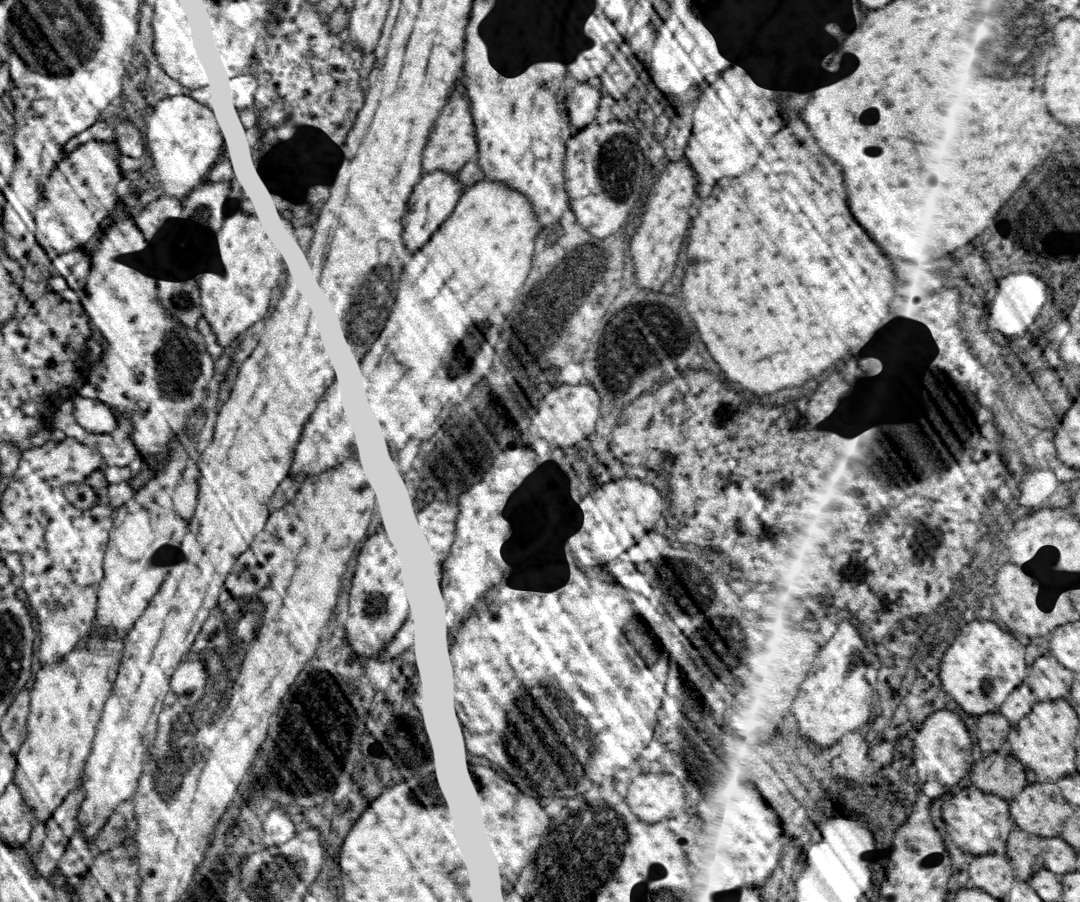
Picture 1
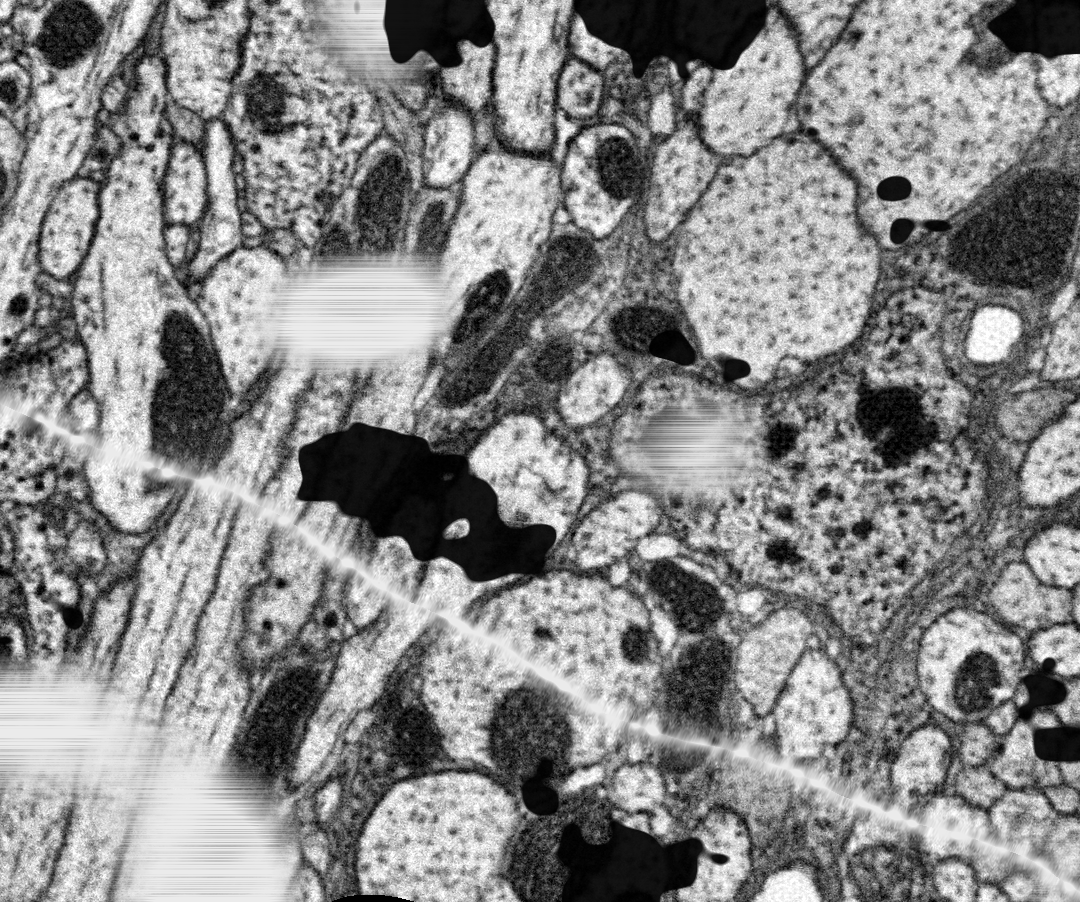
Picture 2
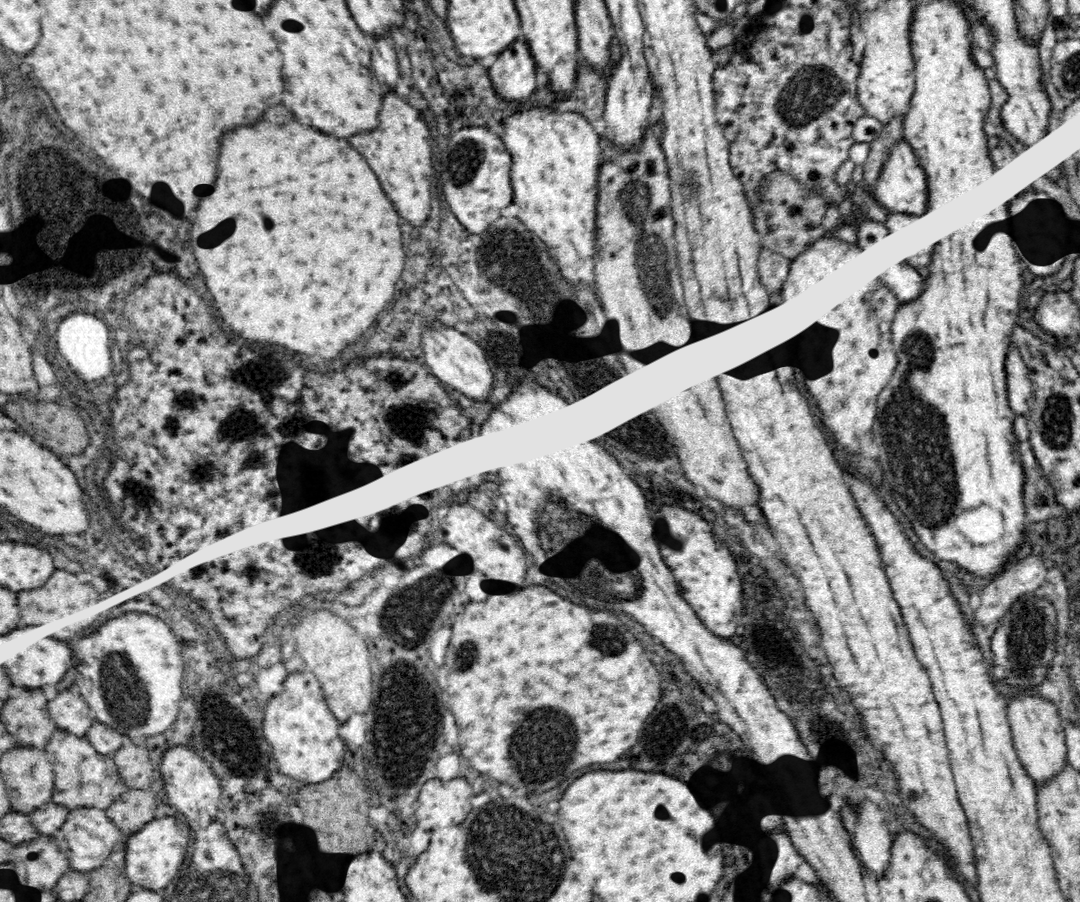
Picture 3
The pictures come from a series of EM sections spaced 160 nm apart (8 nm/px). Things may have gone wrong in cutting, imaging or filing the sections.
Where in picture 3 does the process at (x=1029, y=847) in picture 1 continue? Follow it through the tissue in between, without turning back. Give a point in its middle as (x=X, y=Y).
(x=108, y=888)

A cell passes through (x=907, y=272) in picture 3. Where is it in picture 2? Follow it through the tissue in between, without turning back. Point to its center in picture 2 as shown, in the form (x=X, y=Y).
(x=220, y=234)

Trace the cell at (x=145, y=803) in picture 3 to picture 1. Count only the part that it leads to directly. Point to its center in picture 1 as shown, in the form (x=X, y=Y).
(x=1003, y=776)

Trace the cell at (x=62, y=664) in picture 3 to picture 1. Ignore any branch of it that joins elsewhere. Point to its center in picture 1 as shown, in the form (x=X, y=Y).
(x=1079, y=648)

